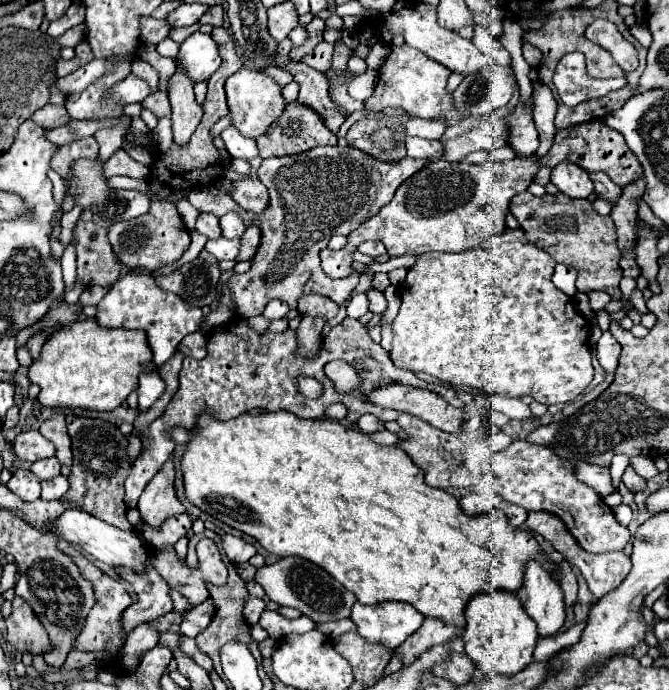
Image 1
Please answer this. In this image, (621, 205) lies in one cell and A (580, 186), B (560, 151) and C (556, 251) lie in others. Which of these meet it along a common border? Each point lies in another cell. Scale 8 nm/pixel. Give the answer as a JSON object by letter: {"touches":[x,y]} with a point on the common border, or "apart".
{"A":"apart","B":{"touches":[633,180]},"C":{"touches":[616,234]}}

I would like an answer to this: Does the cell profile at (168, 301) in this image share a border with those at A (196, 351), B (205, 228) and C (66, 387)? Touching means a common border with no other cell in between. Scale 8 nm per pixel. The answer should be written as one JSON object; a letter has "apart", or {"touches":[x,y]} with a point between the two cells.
{"A":{"touches":[186,335]},"B":"apart","C":{"touches":[144,337]}}

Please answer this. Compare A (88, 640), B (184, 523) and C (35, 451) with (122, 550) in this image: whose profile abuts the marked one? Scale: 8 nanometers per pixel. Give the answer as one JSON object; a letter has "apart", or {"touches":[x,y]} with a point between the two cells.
{"A":{"touches":[65,540]},"B":{"touches":[144,540]},"C":"apart"}

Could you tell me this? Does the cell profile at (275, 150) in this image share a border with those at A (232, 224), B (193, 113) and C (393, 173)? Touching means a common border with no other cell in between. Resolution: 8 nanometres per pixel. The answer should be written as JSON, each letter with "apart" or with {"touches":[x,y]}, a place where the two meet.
{"A":"apart","B":"apart","C":{"touches":[300,152]}}

